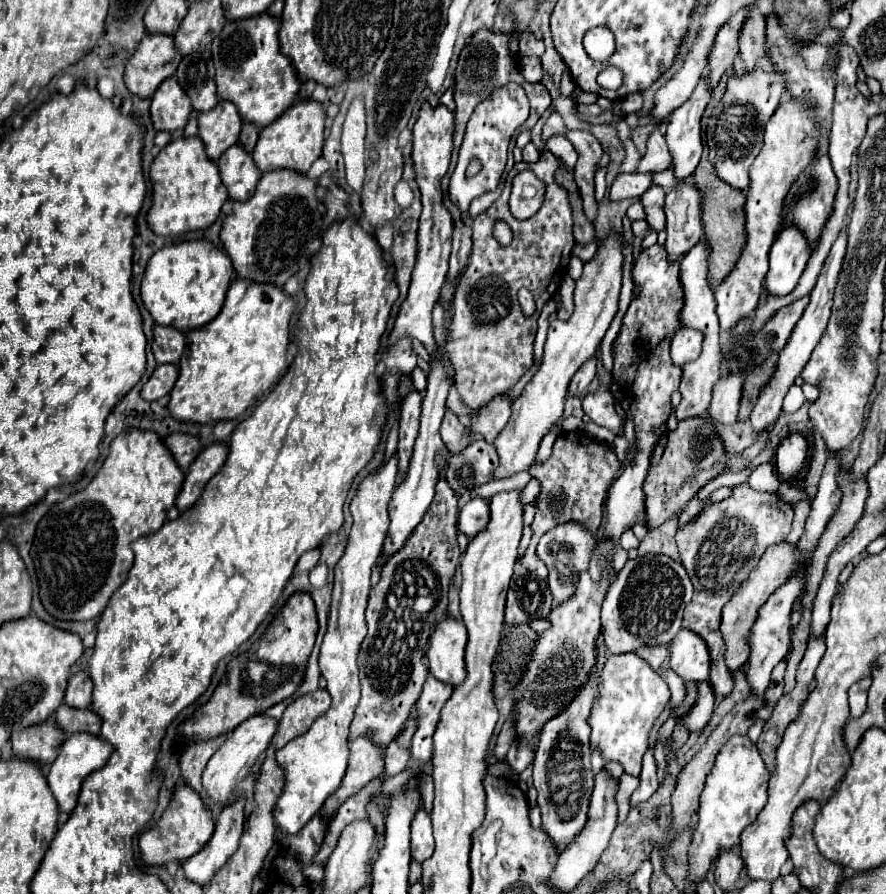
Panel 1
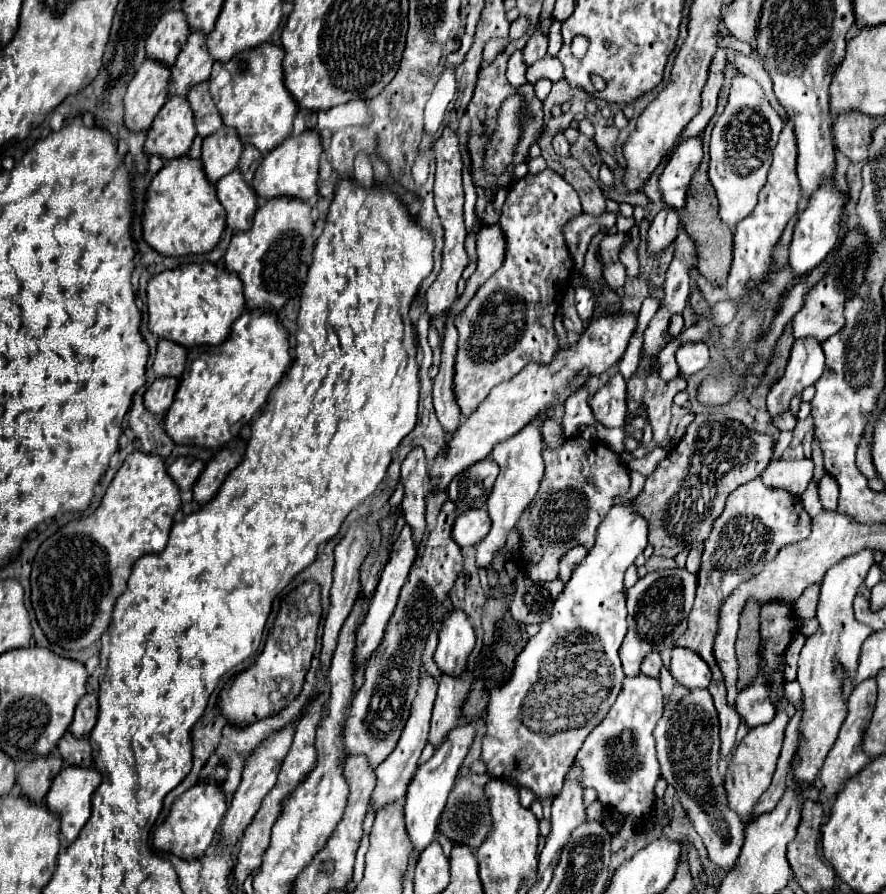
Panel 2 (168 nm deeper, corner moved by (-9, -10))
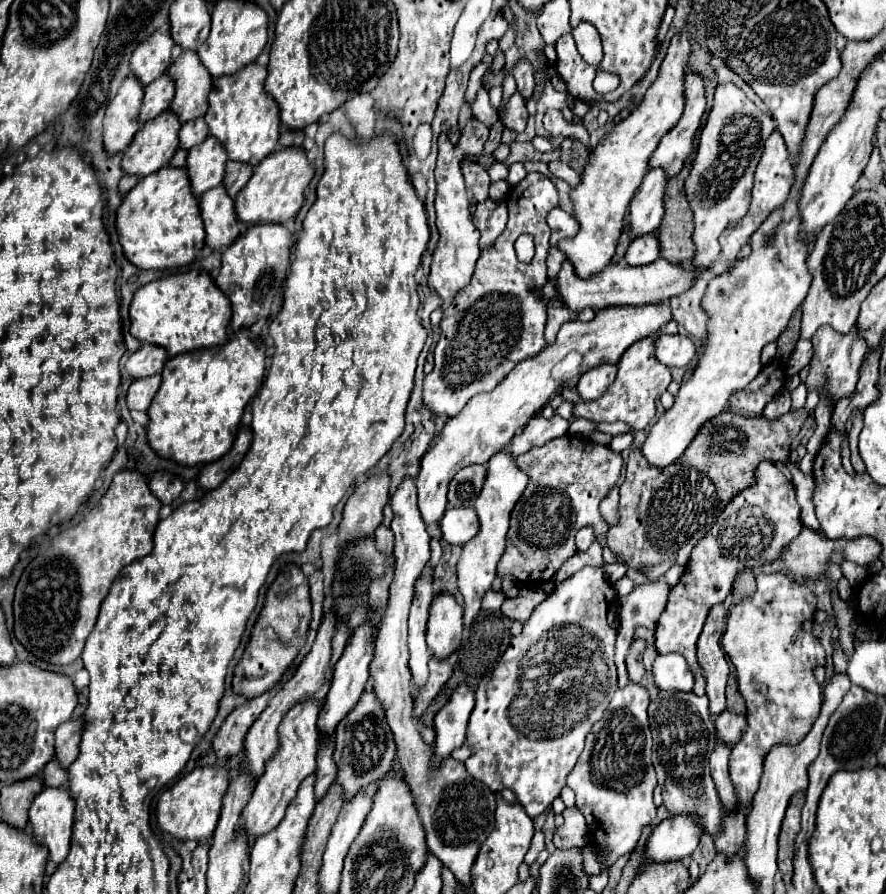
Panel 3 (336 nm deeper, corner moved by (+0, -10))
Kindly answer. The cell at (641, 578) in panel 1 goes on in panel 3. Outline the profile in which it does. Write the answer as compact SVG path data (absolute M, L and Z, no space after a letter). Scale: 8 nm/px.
M651 581L645 585L635 585L635 589L627 597L619 599L619 635L615 651L619 687L625 687L629 683L625 657L629 653L631 643L635 641L635 629L655 629L663 609L667 607L669 593L671 587L665 581Z

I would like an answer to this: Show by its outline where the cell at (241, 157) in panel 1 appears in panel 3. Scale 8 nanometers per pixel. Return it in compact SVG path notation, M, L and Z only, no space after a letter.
M223 185L201 195L201 215L205 221L205 243L211 249L225 249L241 235L241 223L235 213L235 201L227 197Z

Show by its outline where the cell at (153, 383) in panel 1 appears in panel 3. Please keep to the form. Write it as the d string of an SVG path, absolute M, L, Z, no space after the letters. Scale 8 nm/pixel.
M161 375L135 379L127 393L127 407L135 411L147 411L159 387L161 387Z

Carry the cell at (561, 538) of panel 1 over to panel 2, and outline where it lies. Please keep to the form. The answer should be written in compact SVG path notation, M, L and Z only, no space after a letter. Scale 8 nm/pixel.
M574 547L572 551L568 551L562 559L560 559L560 577L562 581L568 581L568 577L572 575L572 571L576 569L576 565L580 565L580 561L588 555L586 547Z

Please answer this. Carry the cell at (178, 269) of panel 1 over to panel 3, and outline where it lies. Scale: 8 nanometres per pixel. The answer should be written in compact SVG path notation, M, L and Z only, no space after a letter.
M203 269L169 275L137 289L131 303L129 333L145 343L165 347L169 357L179 353L217 347L227 341L231 321L231 301L215 285L213 277Z

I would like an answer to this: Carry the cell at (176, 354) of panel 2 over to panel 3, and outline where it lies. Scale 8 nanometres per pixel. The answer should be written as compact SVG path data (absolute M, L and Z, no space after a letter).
M143 343L141 349L127 359L125 369L133 379L141 379L141 377L159 375L165 363L167 363L167 351L163 347Z

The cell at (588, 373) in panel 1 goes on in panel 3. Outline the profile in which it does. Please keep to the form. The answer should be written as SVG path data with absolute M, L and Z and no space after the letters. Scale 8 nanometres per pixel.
M557 411L553 413L551 419L543 419L539 415L535 415L525 427L523 433L517 433L511 443L509 443L509 453L513 457L527 453L533 447L545 445L547 441L559 437L559 435L567 435L569 431L569 421L565 421Z

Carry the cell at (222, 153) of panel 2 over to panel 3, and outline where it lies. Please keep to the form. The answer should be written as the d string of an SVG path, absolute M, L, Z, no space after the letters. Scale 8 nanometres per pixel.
M207 137L203 143L189 149L187 175L197 197L223 181L227 159L229 157L223 153L223 145L219 145L215 137Z

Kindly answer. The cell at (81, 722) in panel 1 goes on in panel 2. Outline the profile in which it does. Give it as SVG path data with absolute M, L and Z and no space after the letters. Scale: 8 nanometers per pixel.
M66 733L58 743L58 753L68 765L86 767L92 765L92 747L88 745L88 737L74 739L70 733Z

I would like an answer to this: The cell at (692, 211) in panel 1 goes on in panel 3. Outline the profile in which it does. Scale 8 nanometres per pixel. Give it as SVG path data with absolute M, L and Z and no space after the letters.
M657 335L645 337L643 341L637 341L635 345L631 345L631 349L627 349L627 353L623 353L623 357L617 363L617 369L619 369L617 379L601 399L591 401L591 403L583 403L577 395L577 389L565 389L563 399L575 403L575 415L597 421L597 423L623 421L635 431L645 429L655 417L655 399L661 397L671 383L669 367L665 367L655 357L655 341L657 341Z

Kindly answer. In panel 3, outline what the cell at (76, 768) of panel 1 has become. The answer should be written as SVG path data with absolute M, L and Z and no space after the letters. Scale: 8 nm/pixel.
M43 789L29 807L35 839L49 849L49 859L61 863L69 853L75 799L69 789Z

